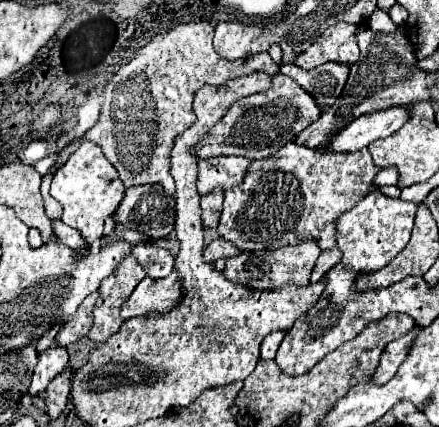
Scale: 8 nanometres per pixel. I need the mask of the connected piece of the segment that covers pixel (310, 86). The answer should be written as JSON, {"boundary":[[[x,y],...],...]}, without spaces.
{"boundary":[[[334,62],[322,64],[314,70],[304,70],[300,66],[294,66],[294,68],[282,66],[280,72],[298,80],[298,84],[302,84],[302,88],[310,96],[314,96],[314,100],[320,104],[322,110],[334,104],[334,100],[342,94],[342,88],[348,78],[348,66],[344,64],[340,66]]]}

